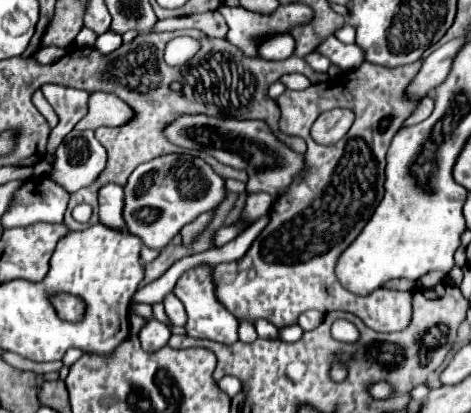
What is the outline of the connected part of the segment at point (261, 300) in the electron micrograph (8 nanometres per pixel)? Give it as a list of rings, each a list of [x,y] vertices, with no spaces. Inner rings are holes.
[[[422,61],[386,69],[362,63],[358,71],[338,73],[304,91],[284,91],[276,99],[282,111],[278,121],[280,131],[302,137],[308,149],[304,153],[302,175],[298,175],[288,191],[274,201],[268,225],[246,253],[246,257],[252,259],[252,267],[244,267],[242,261],[214,267],[216,295],[238,319],[254,321],[262,317],[272,325],[286,327],[294,325],[300,313],[316,309],[320,313],[354,313],[374,331],[402,331],[410,323],[412,291],[376,289],[368,297],[358,297],[340,285],[334,267],[338,255],[360,235],[384,197],[384,157],[392,137],[418,105],[406,101],[404,91],[420,65]],[[334,107],[354,111],[356,121],[338,143],[322,147],[310,137],[310,127],[320,113]]]

